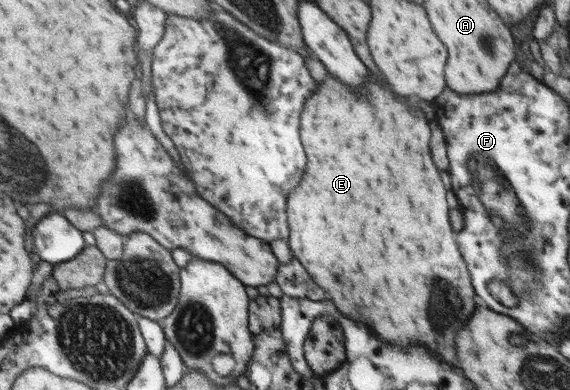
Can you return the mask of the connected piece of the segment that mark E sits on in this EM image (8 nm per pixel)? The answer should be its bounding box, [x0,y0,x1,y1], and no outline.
[287,74,474,366]

